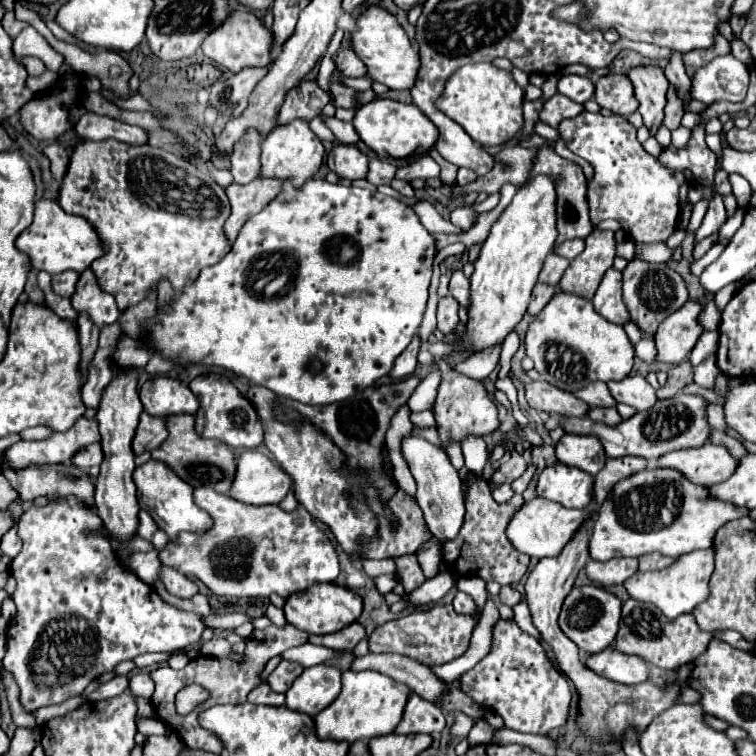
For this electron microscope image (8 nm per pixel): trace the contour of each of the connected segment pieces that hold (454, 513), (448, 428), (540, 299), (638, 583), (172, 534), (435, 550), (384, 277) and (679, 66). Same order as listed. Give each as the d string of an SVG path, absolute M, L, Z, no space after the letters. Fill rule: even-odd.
M405 436L401 440L401 454L405 462L411 468L411 474L417 482L417 504L423 510L425 524L435 534L441 542L445 538L455 538L459 534L459 528L463 524L463 488L461 488L461 478L453 464L449 462L447 454L443 450L437 450L431 442L427 442L421 436Z
M435 358L435 364L439 366L443 380L439 386L437 402L435 402L435 422L437 422L437 432L441 440L441 448L445 448L449 442L463 442L467 436L489 436L499 428L499 418L497 418L497 406L485 392L485 386L481 380L467 378L459 372L453 372L449 364L441 358Z
M537 284L535 288L533 288L533 296L531 296L531 304L529 304L529 314L531 316L537 316L539 312L541 312L541 308L549 302L549 298L553 296L553 292L555 292L557 288L553 288L553 286L545 286L545 284Z
M713 548L709 550L693 550L688 554L681 554L675 562L657 572L637 572L633 578L625 582L625 588L631 598L639 598L643 602L653 602L659 610L669 618L677 618L681 614L693 612L695 606L709 598L709 578L713 574Z
M149 460L143 466L137 466L133 472L133 482L137 486L137 500L139 506L145 508L149 514L153 514L157 526L169 534L169 538L177 538L179 532L201 532L211 526L209 514L205 514L195 502L193 502L193 488L183 482L165 462Z
M439 542L427 550L418 551L417 559L426 579L433 578L439 572L441 543Z
M309 180L309 182L305 182L305 186L301 190L293 190L293 188L281 190L259 214L249 218L245 222L245 226L241 228L233 248L219 264L201 270L199 276L193 282L189 282L183 288L183 292L163 312L157 312L153 318L147 318L141 324L139 342L151 354L159 352L163 358L171 360L173 364L219 366L219 368L235 372L237 376L245 376L249 382L269 388L277 396L285 396L289 400L297 400L303 404L319 404L319 406L335 404L335 402L355 396L357 392L365 390L379 378L387 376L389 370L393 368L395 358L407 348L407 344L411 342L413 334L417 332L417 328L423 320L423 312L425 312L425 304L427 304L427 290L429 290L429 282L431 282L431 274L433 274L433 258L435 258L433 236L419 222L417 214L401 200L383 196L381 192L361 190L355 186L329 184L327 180ZM333 238L341 238L341 240L353 244L357 250L357 256L345 264L327 262L325 254L329 254L327 246Z
M675 52L671 54L667 66L665 66L665 76L671 84L677 86L677 92L683 100L691 100L689 98L689 76L685 74L685 66L683 66L683 58L681 58L681 52Z

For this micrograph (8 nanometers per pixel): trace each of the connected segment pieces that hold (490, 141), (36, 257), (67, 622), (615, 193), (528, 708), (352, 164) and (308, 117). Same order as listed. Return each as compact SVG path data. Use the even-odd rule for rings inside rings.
M465 64L465 66L461 66L455 74L449 76L449 80L445 82L443 94L435 102L437 110L447 114L451 120L455 120L483 148L499 146L499 144L507 142L509 138L513 138L523 128L523 108L521 106L523 106L523 88L517 86L517 82L513 80L513 76L509 72L499 70L493 64Z
M37 200L33 224L17 238L17 248L31 258L35 270L45 270L49 274L61 274L65 270L83 272L93 260L103 256L103 242L93 228L93 224L81 216L67 214L55 200Z
M69 496L57 504L47 504L47 506L31 506L27 512L23 512L23 516L19 518L17 524L19 536L23 538L23 548L21 552L13 558L11 564L11 572L17 580L17 590L13 592L13 602L17 606L17 614L13 618L13 622L7 628L7 654L3 658L3 666L13 674L17 686L19 686L19 702L25 708L25 712L35 712L41 706L51 706L51 704L61 704L63 700L81 694L89 682L97 680L97 676L111 672L119 662L125 660L133 660L139 654L147 654L147 652L173 652L173 650L181 650L187 648L191 644L197 644L201 640L201 632L205 630L201 616L197 614L189 614L183 610L177 610L175 606L169 606L167 602L163 602L159 598L159 594L147 586L145 582L141 582L129 568L117 564L117 554L113 554L113 548L109 544L109 540L101 534L103 526L101 526L101 518L97 518L97 512L93 506L85 506L83 502L79 502L75 496Z
M581 112L577 118L561 122L559 136L571 152L587 160L595 170L593 178L587 180L587 202L593 226L607 218L619 220L635 242L665 242L675 232L681 212L679 188L687 178L683 170L671 170L659 158L645 152L635 136L635 128L623 116Z
M499 620L495 624L493 650L473 670L461 678L461 690L475 702L499 714L507 728L517 732L547 734L551 728L563 726L571 702L571 686L565 676L545 656L541 644L521 632L515 622Z
M337 144L327 154L327 166L339 178L347 178L347 180L365 178L367 176L367 164L369 164L369 158L363 152L359 152L357 146Z
M305 80L293 94L289 94L289 98L285 98L277 116L277 126L285 126L293 120L311 122L315 116L321 114L327 102L329 96L317 86L317 82Z

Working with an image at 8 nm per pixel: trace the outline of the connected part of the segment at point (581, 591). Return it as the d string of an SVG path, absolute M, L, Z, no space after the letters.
M589 584L575 586L567 594L559 616L559 626L581 650L585 650L587 654L595 654L613 644L619 630L619 618L621 618L621 600L615 594L607 592L605 588Z

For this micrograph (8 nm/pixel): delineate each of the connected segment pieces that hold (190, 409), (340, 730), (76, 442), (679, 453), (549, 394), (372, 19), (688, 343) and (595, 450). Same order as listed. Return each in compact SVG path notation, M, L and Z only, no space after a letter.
M155 376L141 386L141 402L151 416L173 416L173 414L195 414L199 410L197 396L189 386L169 376Z
M375 670L343 672L343 690L339 698L327 706L323 712L315 716L317 722L317 736L323 740L345 740L355 742L359 738L375 738L389 732L395 732L397 724L403 718L405 704L409 700L409 688L405 684L395 682L393 678L379 674Z
M79 418L67 432L55 432L47 440L21 440L5 452L5 464L23 470L29 464L61 464L73 458L77 450L100 441L96 419Z
M705 442L697 448L675 450L661 456L655 466L657 468L675 468L681 470L689 480L701 482L703 486L713 486L729 478L735 472L739 460L731 456L725 446Z
M543 380L525 384L525 398L527 404L535 410L543 410L549 414L563 414L563 416L575 416L581 418L587 414L587 406L581 404L573 394L565 390L557 390L555 386L549 386Z
M365 6L355 24L359 28L351 32L351 48L355 50L357 58L365 64L367 74L375 82L381 82L391 90L409 90L417 78L419 54L417 48L411 46L397 18L381 6Z
M689 300L681 310L673 312L661 322L657 332L653 334L657 346L655 362L679 364L687 360L699 334L703 332L703 328L697 324L697 316L701 310L701 304Z
M565 434L557 442L557 458L569 466L579 466L581 470L595 476L607 460L607 454L601 442L595 436L579 436L579 434Z

